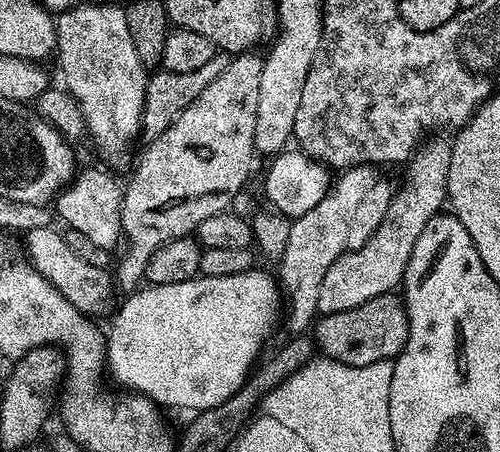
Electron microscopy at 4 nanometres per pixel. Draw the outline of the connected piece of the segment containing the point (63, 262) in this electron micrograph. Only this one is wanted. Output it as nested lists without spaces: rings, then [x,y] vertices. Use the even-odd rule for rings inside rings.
[[[49,226],[25,232],[25,258],[64,298],[72,301],[72,305],[76,305],[79,311],[91,313],[90,311],[104,306],[110,299],[111,276],[109,274],[106,276],[107,272],[103,268],[88,265],[88,261],[76,257],[76,253],[66,244],[65,234],[61,230],[59,232],[54,230],[53,226]]]

